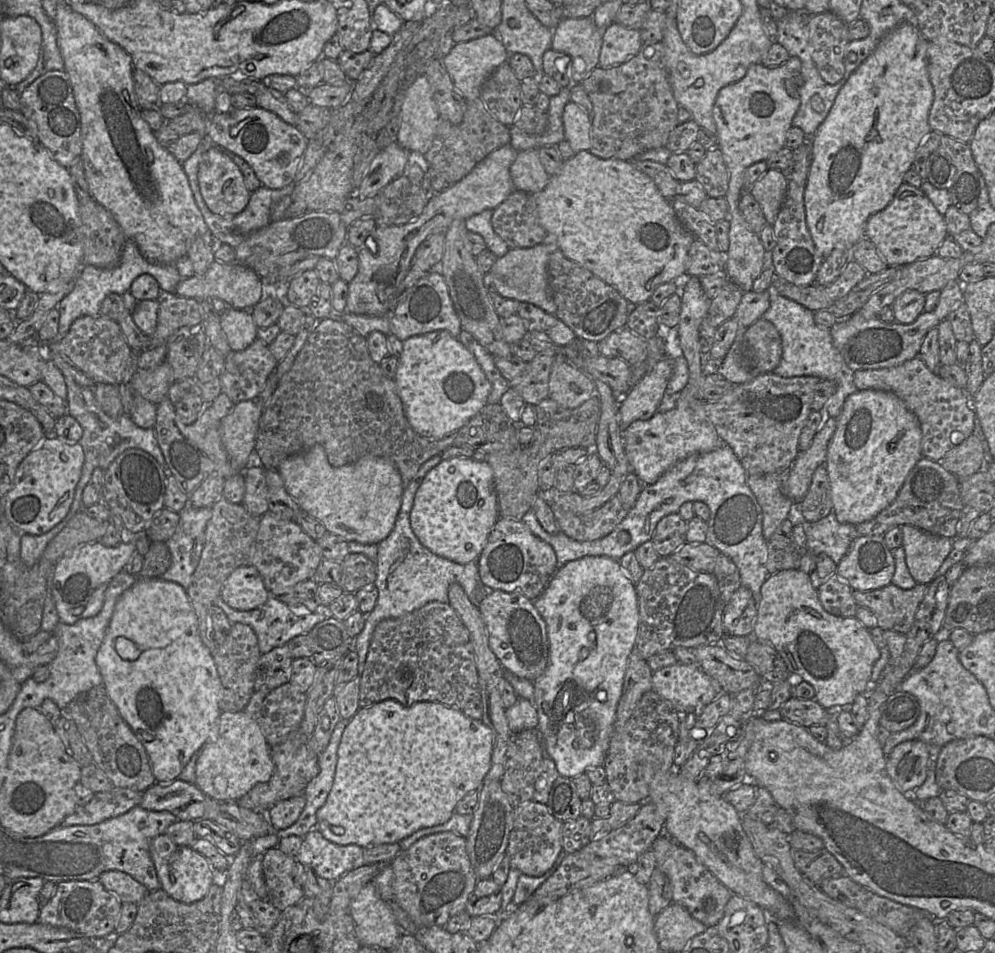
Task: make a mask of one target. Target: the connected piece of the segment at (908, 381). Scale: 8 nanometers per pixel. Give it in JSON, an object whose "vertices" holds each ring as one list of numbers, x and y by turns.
{"vertices":[[919,356,891,368,855,371,853,379,858,391,878,390,894,393,917,416,922,431,922,457,940,461,947,452,974,432,976,414,971,406,971,398,965,391,931,372]]}

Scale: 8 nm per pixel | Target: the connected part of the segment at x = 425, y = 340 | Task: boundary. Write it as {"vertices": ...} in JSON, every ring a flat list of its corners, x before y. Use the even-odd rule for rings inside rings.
{"vertices":[[446,330,403,341,394,383,412,429,429,440,441,440,463,427,486,404,491,384,467,348]]}

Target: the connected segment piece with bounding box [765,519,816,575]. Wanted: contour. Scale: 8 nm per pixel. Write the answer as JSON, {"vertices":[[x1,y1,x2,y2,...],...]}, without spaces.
{"vertices":[[784,520,767,540,766,569,770,575,781,570,797,569,807,574,816,567,816,555,808,549,799,548,793,539,793,525]]}

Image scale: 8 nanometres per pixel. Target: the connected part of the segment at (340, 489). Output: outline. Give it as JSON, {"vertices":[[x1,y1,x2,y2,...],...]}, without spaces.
{"vertices":[[315,444,287,457,278,471,301,510,320,521,328,533,346,542,377,545,392,531,404,487,398,470,388,459,365,455,354,463,333,467,323,446]]}

